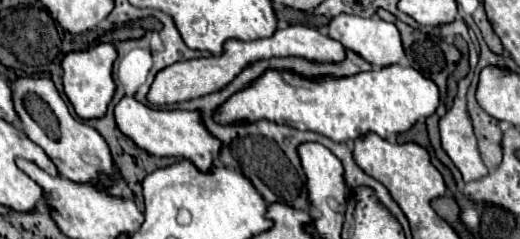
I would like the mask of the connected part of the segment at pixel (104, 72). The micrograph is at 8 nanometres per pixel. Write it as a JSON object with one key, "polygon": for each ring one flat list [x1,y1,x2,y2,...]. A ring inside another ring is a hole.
{"polygon":[[98,43,86,51,70,51,62,59,62,85,68,101,72,103,76,115,84,121,102,117,106,113,106,105,114,95,114,81,112,81,112,63,116,59,116,49,110,43]]}

